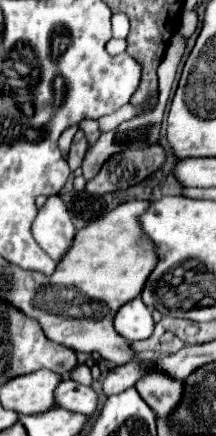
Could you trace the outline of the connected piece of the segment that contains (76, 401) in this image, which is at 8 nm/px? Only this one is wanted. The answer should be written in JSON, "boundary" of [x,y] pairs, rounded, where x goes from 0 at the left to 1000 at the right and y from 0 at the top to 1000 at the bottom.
{"boundary":[[[306,867],[269,881],[269,890],[250,899],[250,917],[269,931],[287,931],[306,940],[398,950],[398,954],[417,954],[454,927],[454,908],[417,885],[380,885],[324,867]]]}

